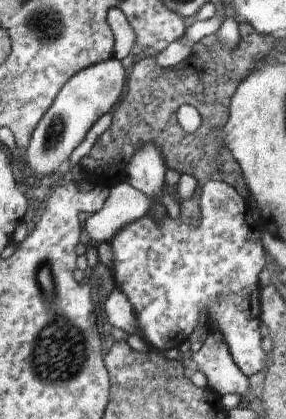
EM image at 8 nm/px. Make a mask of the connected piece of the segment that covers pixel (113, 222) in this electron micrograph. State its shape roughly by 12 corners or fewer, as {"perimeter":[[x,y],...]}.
{"perimeter":[[127,182],[110,188],[84,229],[109,243],[150,212],[156,199]]}

